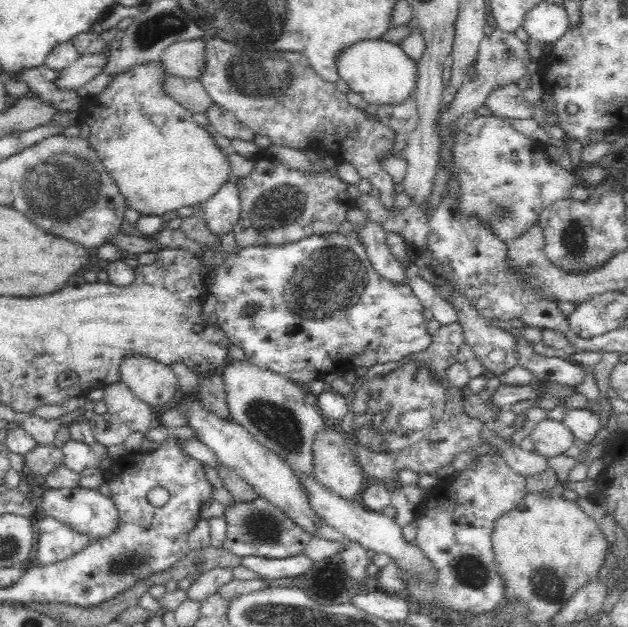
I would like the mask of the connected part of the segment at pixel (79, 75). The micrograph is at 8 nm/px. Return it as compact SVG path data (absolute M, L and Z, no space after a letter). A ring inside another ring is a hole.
M109 51L105 53L80 56L71 66L57 71L55 76L55 87L59 91L79 90L85 86L94 76L101 74L105 62L107 62Z

